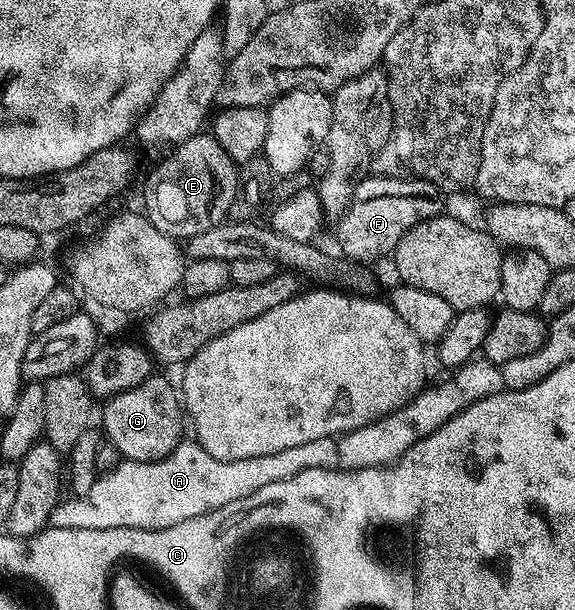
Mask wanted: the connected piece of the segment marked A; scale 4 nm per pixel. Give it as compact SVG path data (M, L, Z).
M334 437L313 439L310 443L301 443L299 447L290 447L286 451L277 451L274 455L254 455L254 459L233 461L214 459L214 455L207 453L195 440L184 439L169 457L157 461L121 460L118 467L97 476L94 487L90 487L86 495L73 496L72 501L61 499L54 511L50 511L48 525L54 529L165 529L174 527L174 523L186 523L186 519L206 515L218 507L226 507L226 503L238 503L238 499L254 495L254 491L267 487L269 483L278 483L281 479L294 479L294 475L302 475L302 471L338 468L338 443Z

